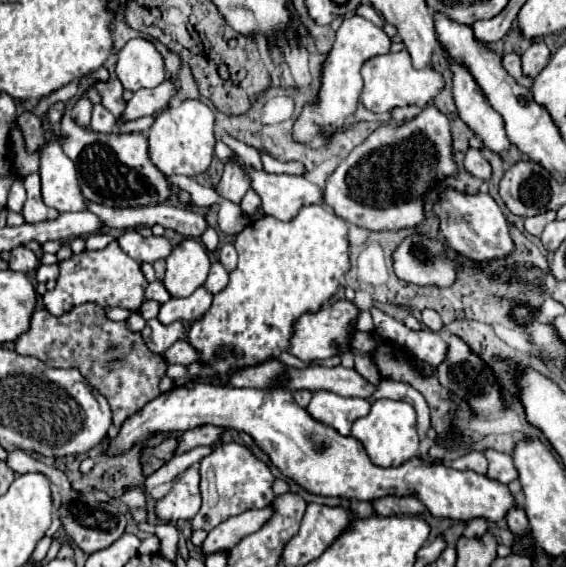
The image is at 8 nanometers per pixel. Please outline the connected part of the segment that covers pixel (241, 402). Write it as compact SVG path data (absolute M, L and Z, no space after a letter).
M191 383L191 387L173 387L171 391L159 395L157 399L149 401L139 413L129 417L119 435L111 439L109 443L109 453L123 453L129 447L133 447L137 441L145 441L149 435L157 431L189 431L201 425L215 425L215 427L225 427L225 429L235 429L235 431L245 431L249 433L255 443L271 457L273 465L285 475L291 477L295 483L299 483L305 491L323 495L323 497L345 497L345 499L361 499L361 501L375 501L385 495L415 495L419 497L425 507L431 511L435 517L449 517L457 521L471 521L475 517L483 517L487 521L501 521L507 517L511 511L511 505L517 505L515 497L507 489L507 485L489 479L485 475L479 475L475 471L457 471L451 467L445 467L443 463L425 463L423 459L409 459L399 467L377 467L371 463L367 457L363 445L355 437L341 437L333 427L327 427L319 421L315 421L305 409L301 409L293 395L283 389L283 387L267 387L267 389L235 389L235 387L223 387L223 385L211 385L211 383Z

